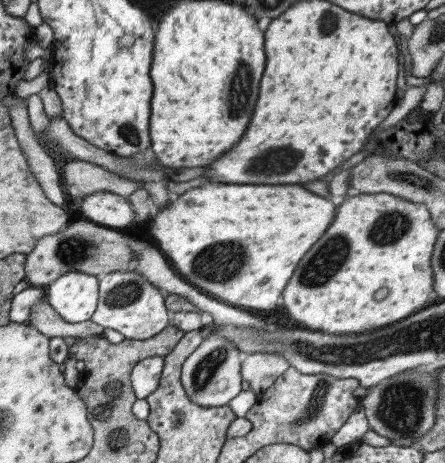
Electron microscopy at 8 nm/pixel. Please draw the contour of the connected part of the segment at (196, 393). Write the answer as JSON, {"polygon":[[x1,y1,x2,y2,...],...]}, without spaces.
{"polygon":[[217,333,203,338,201,345,183,362,181,383,193,403,203,407,221,407,241,393,243,355,240,349]]}

